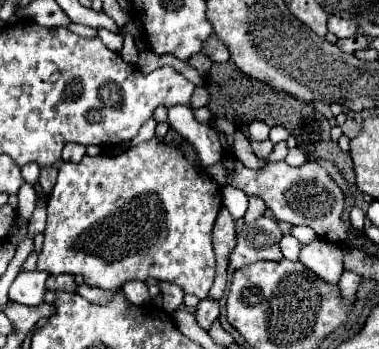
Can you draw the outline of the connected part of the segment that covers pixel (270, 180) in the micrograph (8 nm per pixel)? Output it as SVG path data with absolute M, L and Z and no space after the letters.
M238 161L230 183L232 187L242 189L246 195L260 195L278 221L312 227L318 237L330 243L342 243L350 235L350 225L342 221L344 193L318 163L310 161L302 167L290 167L286 161L280 161L270 163L264 169L248 169Z

